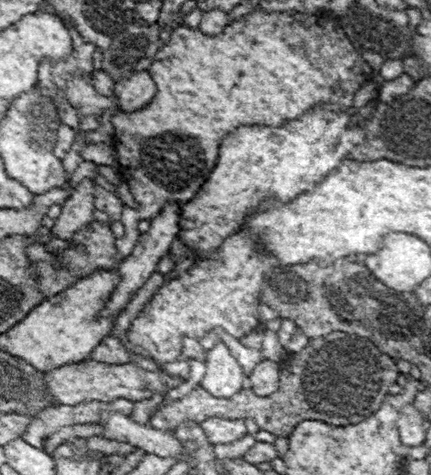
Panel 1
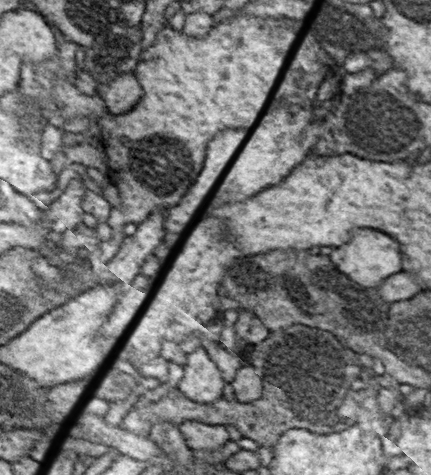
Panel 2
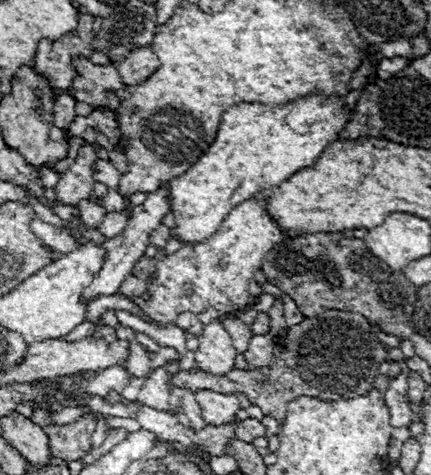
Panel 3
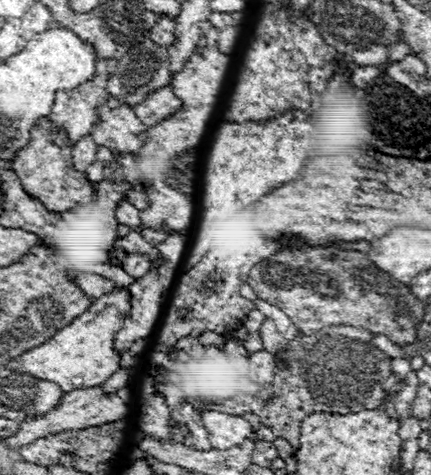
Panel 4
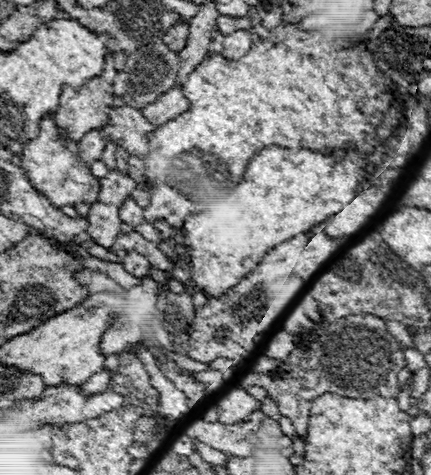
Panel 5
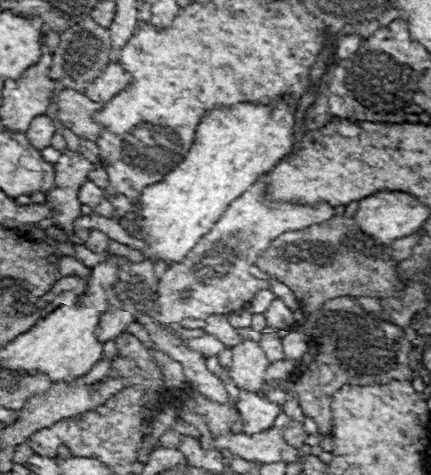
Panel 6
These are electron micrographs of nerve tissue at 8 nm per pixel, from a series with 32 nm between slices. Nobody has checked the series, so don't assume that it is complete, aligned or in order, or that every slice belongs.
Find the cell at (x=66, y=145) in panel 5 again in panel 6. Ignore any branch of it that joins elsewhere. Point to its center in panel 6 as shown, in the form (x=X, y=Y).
(x=3, y=158)

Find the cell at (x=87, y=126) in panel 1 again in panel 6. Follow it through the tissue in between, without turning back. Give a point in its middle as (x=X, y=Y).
(x=76, y=111)

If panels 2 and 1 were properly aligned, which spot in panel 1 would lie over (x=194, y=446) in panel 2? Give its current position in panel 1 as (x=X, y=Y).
(x=215, y=442)

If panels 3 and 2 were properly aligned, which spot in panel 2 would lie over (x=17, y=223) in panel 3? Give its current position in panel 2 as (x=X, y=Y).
(x=23, y=267)

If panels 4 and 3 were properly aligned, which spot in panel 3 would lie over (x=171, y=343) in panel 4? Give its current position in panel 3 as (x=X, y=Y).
(x=171, y=317)

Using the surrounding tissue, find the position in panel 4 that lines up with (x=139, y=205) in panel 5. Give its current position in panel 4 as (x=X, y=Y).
(x=137, y=207)

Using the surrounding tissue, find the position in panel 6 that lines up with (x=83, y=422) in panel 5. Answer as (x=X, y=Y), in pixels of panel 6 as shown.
(x=93, y=410)

